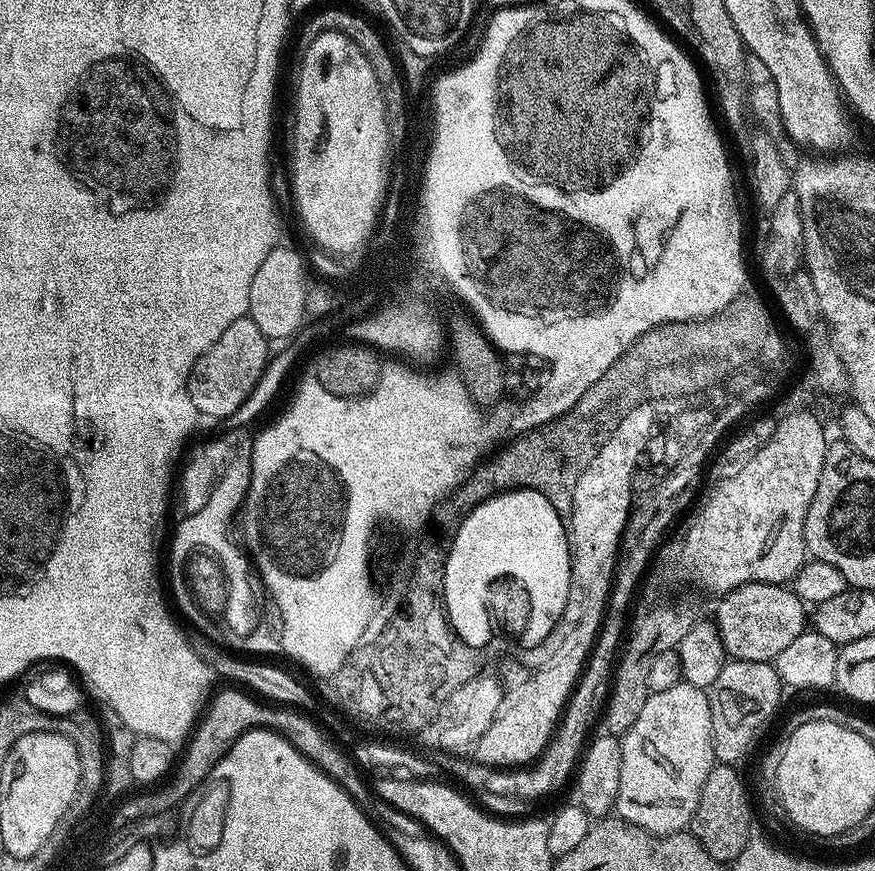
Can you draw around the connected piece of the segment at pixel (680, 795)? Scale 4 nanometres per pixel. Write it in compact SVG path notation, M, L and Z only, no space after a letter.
M681 682L670 686L670 690L651 693L620 746L621 786L615 805L619 819L655 836L685 831L696 813L702 786L706 786L710 770L718 763L712 745L712 707L707 691Z

